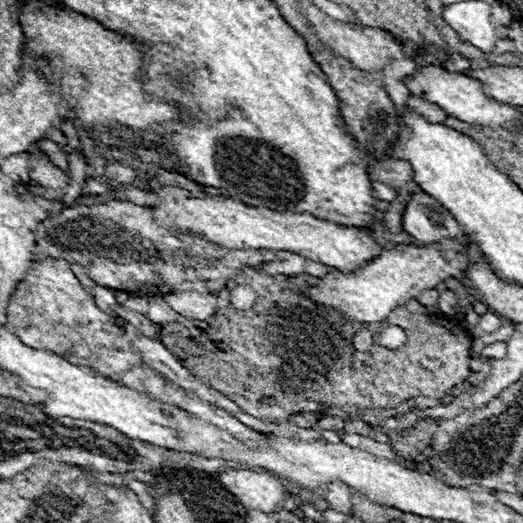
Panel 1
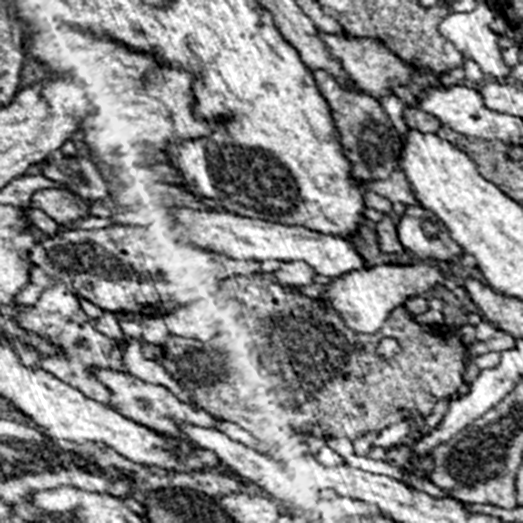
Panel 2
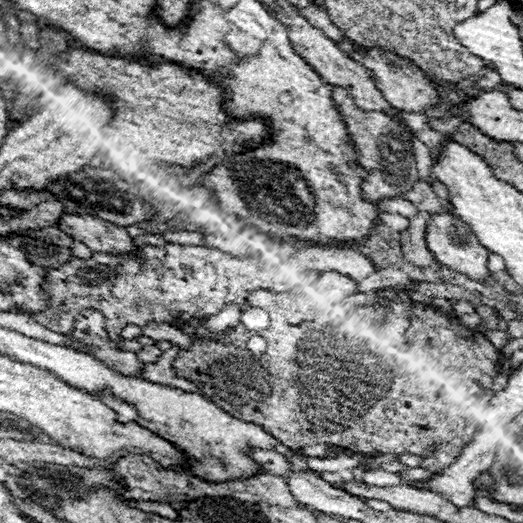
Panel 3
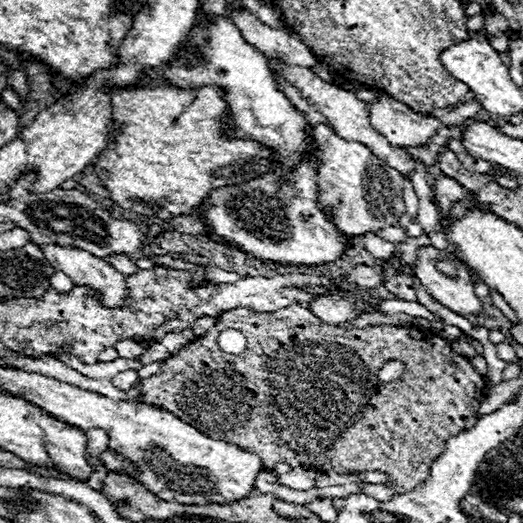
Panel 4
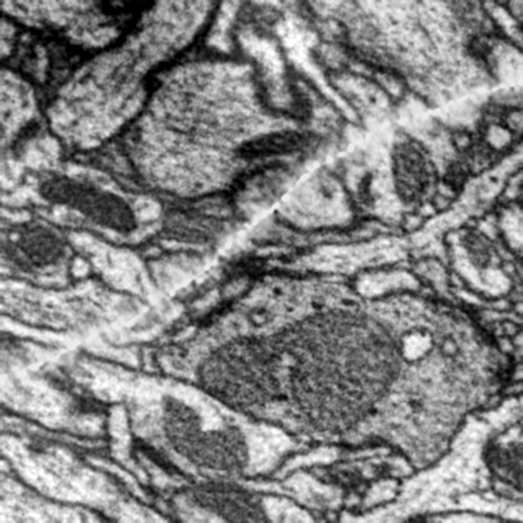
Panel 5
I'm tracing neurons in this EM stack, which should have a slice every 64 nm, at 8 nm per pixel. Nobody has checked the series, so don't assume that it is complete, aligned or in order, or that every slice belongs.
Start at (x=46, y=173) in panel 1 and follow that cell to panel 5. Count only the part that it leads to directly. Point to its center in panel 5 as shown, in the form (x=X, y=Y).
(x=122, y=269)

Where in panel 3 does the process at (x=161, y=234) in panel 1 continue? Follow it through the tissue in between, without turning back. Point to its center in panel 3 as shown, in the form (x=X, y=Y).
(x=176, y=282)

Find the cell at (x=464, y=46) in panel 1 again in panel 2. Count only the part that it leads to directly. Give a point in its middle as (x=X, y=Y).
(x=473, y=72)

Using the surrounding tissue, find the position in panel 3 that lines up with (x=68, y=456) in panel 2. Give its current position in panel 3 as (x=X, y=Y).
(x=109, y=475)

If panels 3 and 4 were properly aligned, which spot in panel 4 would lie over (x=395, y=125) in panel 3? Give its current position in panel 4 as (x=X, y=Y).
(x=377, y=151)

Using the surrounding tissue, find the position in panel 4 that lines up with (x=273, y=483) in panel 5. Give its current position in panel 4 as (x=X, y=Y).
(x=249, y=510)

